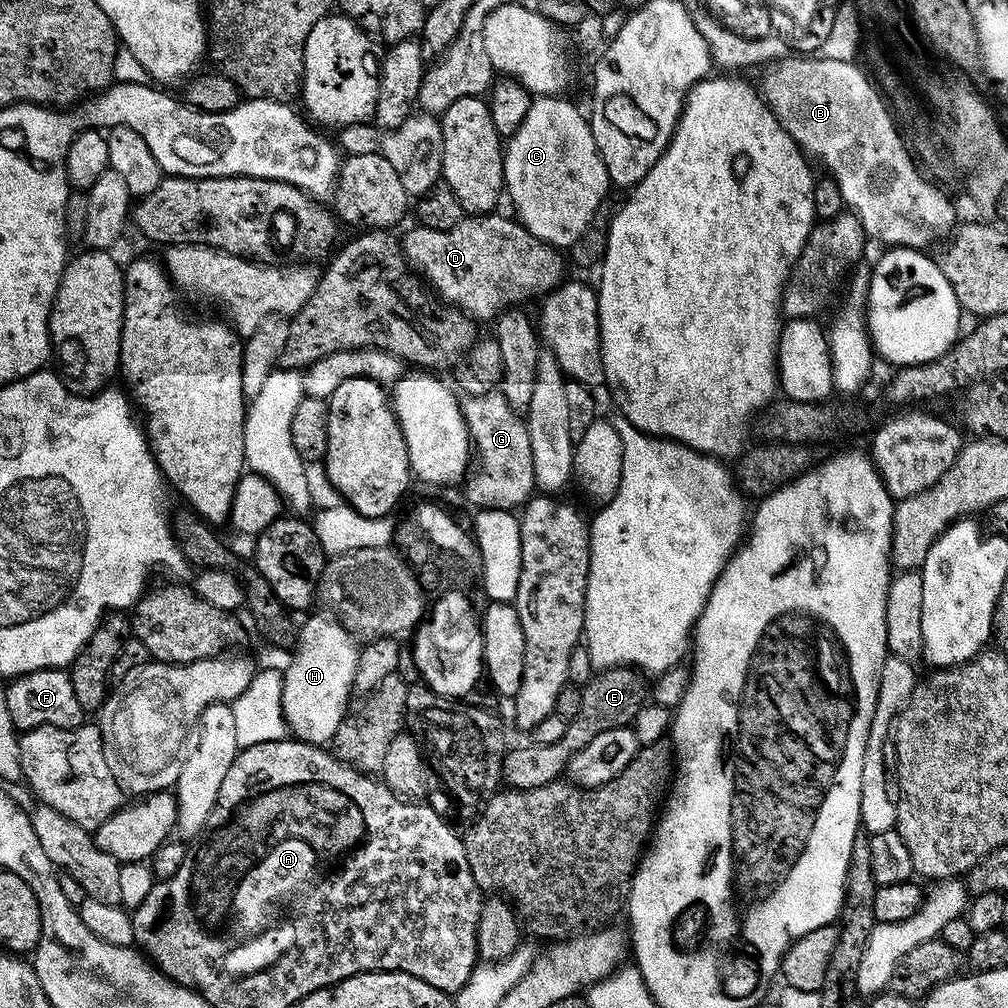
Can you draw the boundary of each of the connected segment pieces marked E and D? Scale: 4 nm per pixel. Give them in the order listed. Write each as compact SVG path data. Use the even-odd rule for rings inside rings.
M631 666L608 668L593 675L591 682L583 685L582 706L578 714L568 721L566 734L558 738L558 742L549 744L525 743L525 748L505 751L502 779L509 789L521 792L534 790L538 786L552 784L565 775L570 758L582 750L582 746L590 746L598 734L606 734L606 730L627 728L636 719L638 710L646 703L645 677Z
M497 214L469 215L450 230L434 230L415 226L402 236L402 251L411 271L419 274L430 285L431 291L443 303L458 308L477 322L495 321L500 313L513 306L523 305L531 296L543 297L553 291L565 279L557 249L543 244L524 229L515 219L507 220Z

